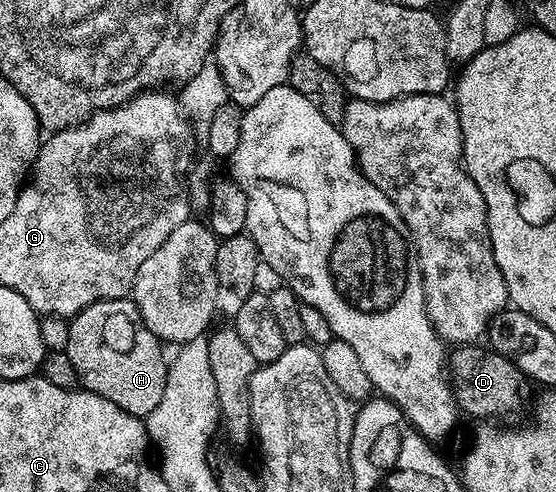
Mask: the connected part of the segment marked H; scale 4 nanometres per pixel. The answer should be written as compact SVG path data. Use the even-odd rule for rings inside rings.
M132 299L97 300L92 306L77 312L69 324L64 350L68 358L72 358L72 366L76 366L79 385L85 391L100 394L100 398L108 398L108 402L116 402L120 410L133 416L145 418L152 410L156 410L160 398L164 398L168 360L167 357L162 357L163 342L148 330Z

